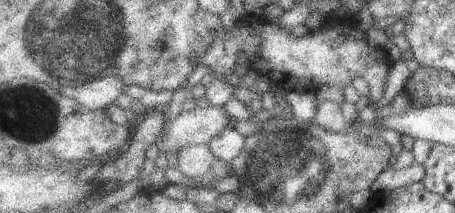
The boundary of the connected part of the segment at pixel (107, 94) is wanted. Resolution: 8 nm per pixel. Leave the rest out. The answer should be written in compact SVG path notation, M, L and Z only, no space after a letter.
M121 76L95 78L77 87L77 99L89 109L106 110L119 101L127 87L127 81Z

